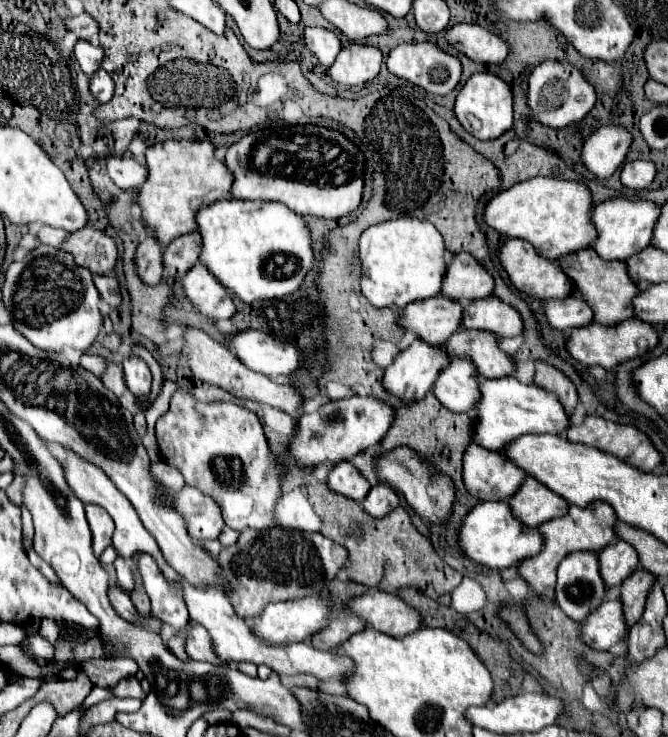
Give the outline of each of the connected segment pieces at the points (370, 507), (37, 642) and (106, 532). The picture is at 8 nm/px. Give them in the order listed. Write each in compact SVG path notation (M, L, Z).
M374 485L360 505L362 505L362 509L368 511L370 517L382 519L398 507L398 495L388 485Z
M36 635L36 637L30 637L26 641L28 649L32 649L32 653L40 659L46 661L46 665L52 665L54 663L54 645L50 641L46 641L42 635Z
M86 505L86 517L92 529L92 547L94 547L94 555L100 557L100 553L112 545L112 531L114 531L114 521L110 519L110 515L106 515L106 511L98 505Z

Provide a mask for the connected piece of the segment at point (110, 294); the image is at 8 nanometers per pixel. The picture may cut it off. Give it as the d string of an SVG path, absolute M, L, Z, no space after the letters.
M94 275L94 287L98 287L100 297L102 297L110 307L118 307L118 305L120 305L120 287L118 287L118 281L116 281L114 277Z

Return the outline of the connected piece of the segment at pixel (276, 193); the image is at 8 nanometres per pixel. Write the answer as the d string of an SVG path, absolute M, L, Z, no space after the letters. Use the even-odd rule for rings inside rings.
M292 125L292 127L274 127L248 133L246 137L228 147L224 163L226 167L230 167L230 173L234 175L232 199L280 201L298 215L314 215L324 219L338 219L342 215L348 215L354 209L358 209L362 201L362 187L364 187L362 151L342 133L324 127Z

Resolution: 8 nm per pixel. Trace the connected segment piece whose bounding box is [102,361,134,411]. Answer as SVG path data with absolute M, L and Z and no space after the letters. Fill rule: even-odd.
M108 361L106 363L106 375L102 375L102 383L104 383L106 389L112 389L118 395L118 399L122 401L124 407L130 407L130 411L134 411L134 397L126 389L124 373L122 373L120 365L114 365L114 363Z

